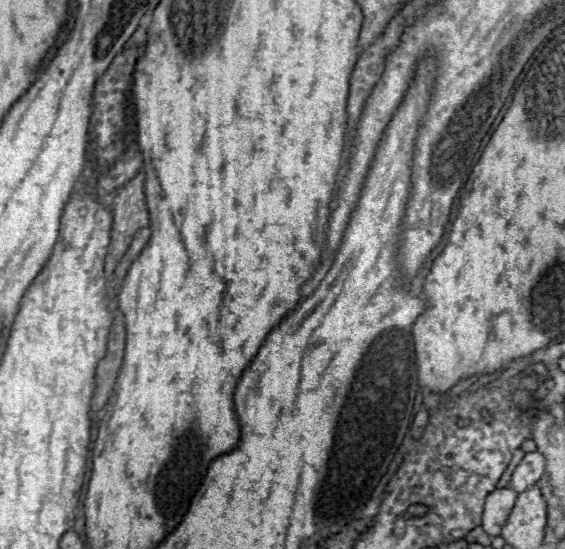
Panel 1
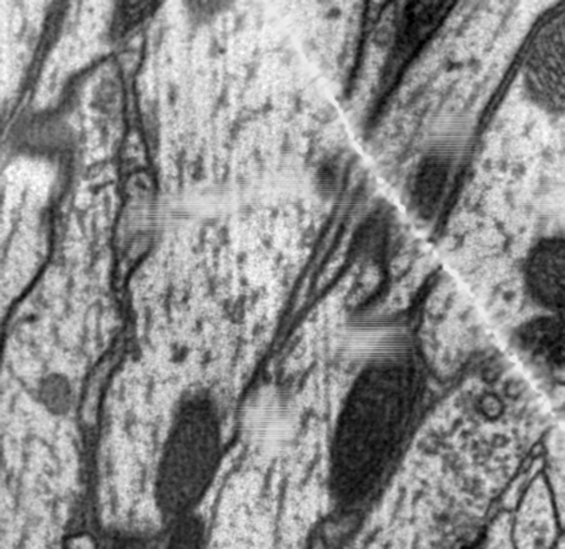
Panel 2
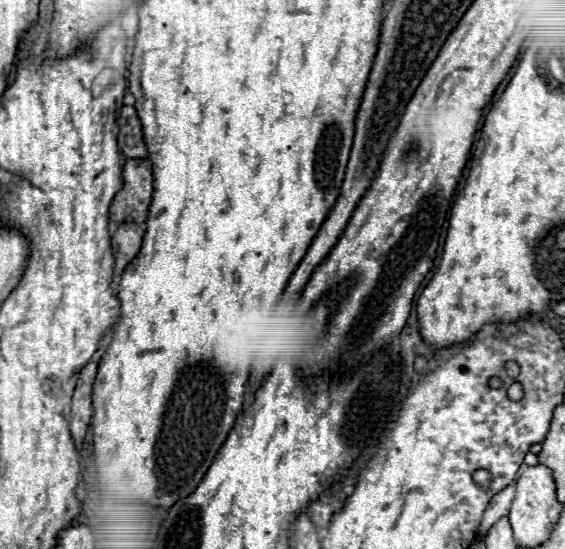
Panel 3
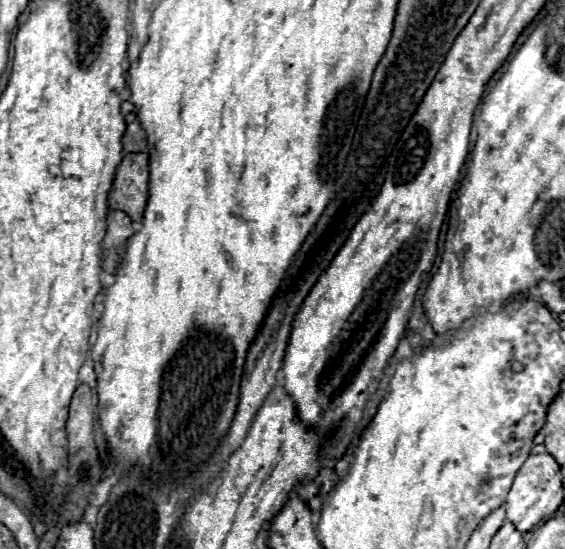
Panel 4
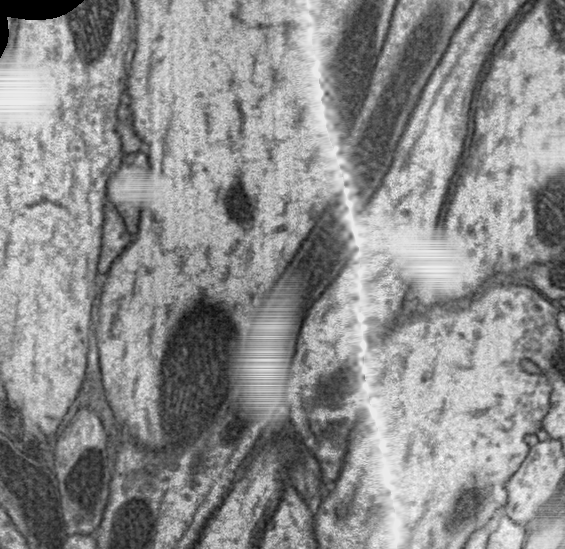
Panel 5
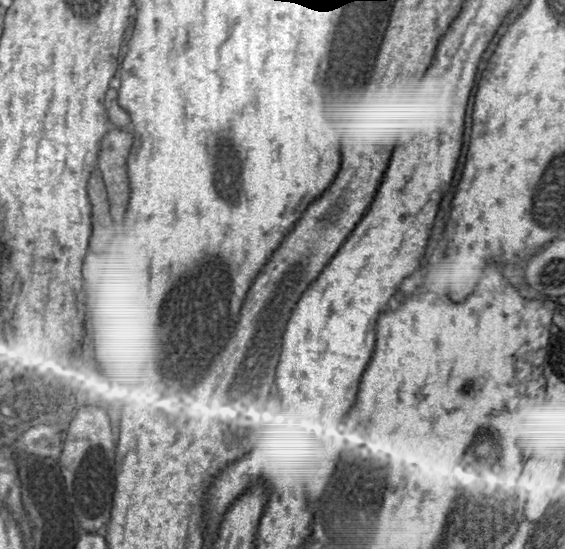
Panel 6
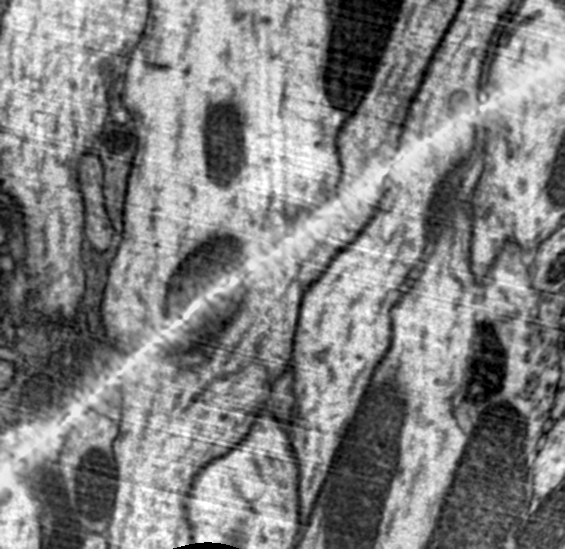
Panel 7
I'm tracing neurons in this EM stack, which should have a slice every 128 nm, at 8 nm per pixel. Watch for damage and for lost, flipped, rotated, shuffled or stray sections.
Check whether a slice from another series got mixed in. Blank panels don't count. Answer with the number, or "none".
none

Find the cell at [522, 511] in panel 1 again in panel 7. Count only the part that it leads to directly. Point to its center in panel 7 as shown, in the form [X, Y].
[564, 441]

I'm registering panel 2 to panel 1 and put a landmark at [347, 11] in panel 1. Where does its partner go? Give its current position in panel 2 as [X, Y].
[343, 6]

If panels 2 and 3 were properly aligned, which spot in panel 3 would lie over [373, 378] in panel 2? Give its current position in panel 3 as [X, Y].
[369, 373]

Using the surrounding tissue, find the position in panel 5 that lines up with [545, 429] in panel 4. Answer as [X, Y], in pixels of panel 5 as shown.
[543, 420]

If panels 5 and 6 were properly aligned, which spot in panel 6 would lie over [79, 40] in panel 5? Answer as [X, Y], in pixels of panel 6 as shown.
[70, 30]

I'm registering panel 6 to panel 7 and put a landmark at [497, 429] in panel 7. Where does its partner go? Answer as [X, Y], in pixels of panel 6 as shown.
[483, 433]

